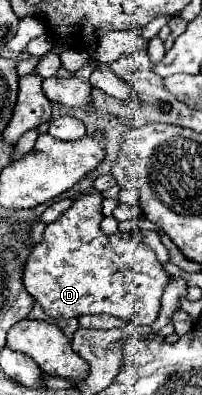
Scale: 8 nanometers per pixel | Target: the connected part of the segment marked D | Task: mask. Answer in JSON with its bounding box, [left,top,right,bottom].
[24,195,168,325]

